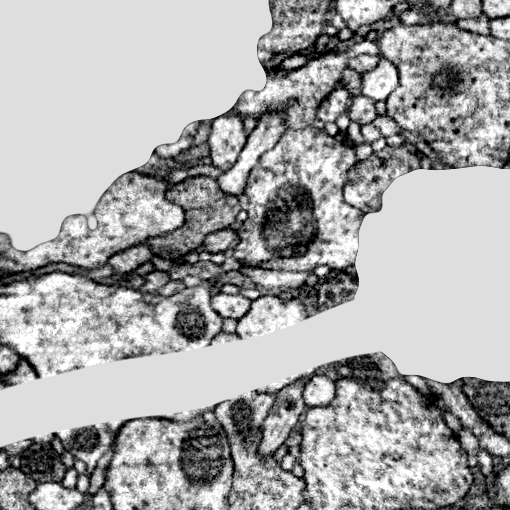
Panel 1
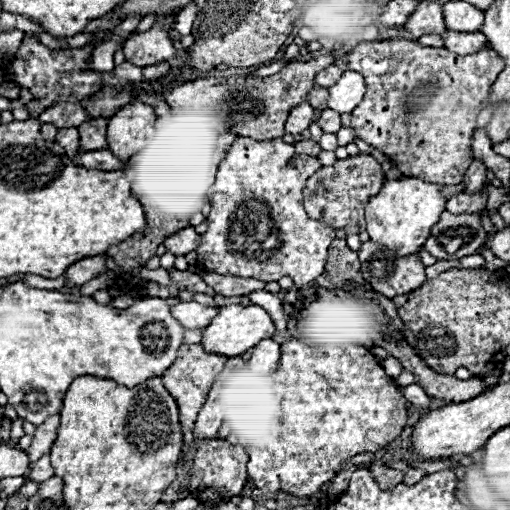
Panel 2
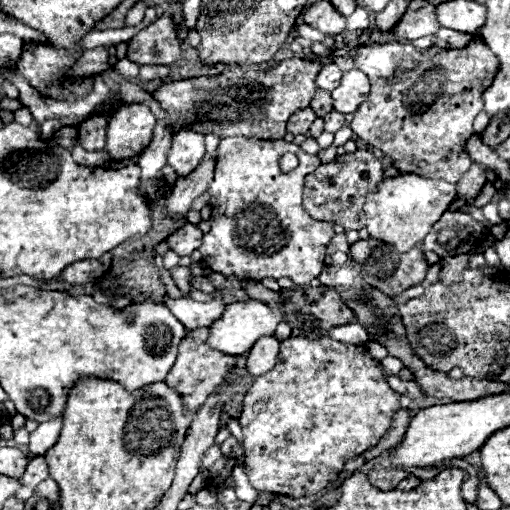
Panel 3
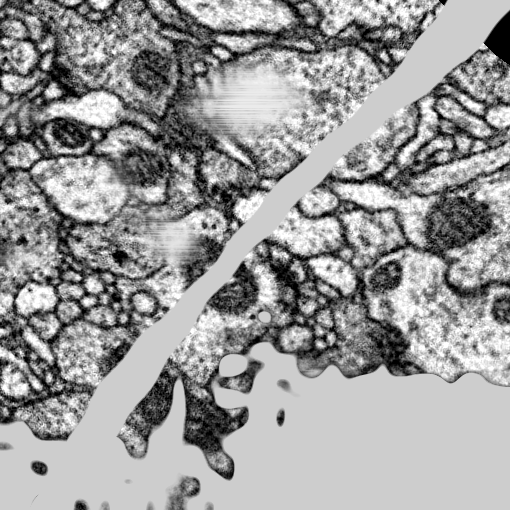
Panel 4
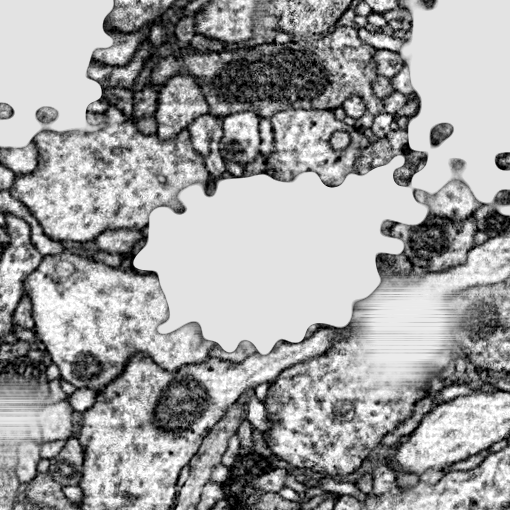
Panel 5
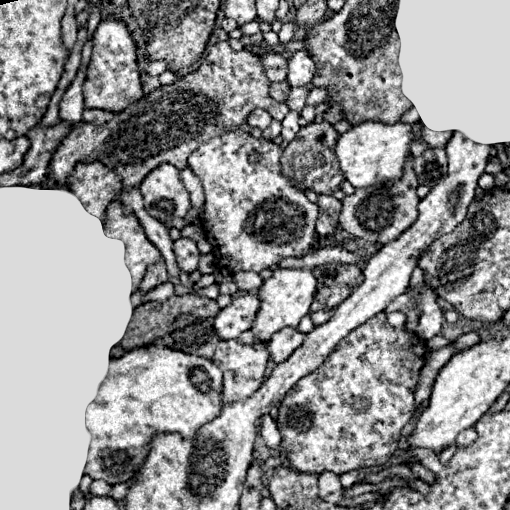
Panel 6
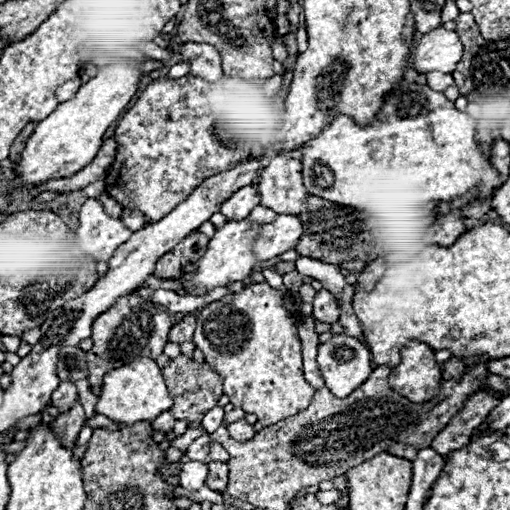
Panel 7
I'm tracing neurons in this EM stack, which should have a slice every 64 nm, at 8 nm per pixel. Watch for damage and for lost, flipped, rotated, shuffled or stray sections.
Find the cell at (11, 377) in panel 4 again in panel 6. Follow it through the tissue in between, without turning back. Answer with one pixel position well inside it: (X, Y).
(240, 6)

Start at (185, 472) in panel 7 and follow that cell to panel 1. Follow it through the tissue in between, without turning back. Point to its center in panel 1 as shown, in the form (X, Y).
(378, 84)

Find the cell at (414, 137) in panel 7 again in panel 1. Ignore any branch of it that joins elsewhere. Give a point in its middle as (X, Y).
(72, 329)

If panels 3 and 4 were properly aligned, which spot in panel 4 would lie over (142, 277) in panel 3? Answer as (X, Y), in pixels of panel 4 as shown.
(354, 337)

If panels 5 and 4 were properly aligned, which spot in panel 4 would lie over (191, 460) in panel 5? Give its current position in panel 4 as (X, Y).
(491, 175)

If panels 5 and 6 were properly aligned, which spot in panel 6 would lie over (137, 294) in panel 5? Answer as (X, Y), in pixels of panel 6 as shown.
(126, 374)

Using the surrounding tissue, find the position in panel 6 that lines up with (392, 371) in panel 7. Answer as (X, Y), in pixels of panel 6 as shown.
(116, 194)

